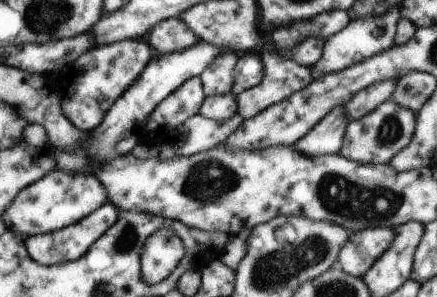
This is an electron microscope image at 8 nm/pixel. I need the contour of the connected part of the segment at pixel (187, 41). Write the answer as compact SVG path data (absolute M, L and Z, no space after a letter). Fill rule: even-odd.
M171 18L163 23L159 23L149 34L150 45L157 54L169 55L176 51L183 51L199 43L201 39L193 33L181 18Z

